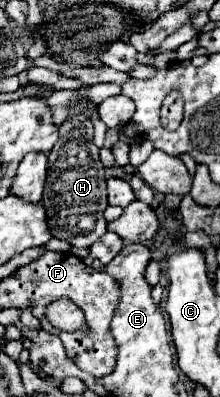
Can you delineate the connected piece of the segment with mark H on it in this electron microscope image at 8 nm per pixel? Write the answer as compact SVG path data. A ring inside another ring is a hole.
M82 101L70 109L68 119L60 125L60 137L56 141L56 147L52 147L48 155L48 177L46 177L46 189L42 205L46 209L48 219L68 219L68 217L82 217L82 215L94 215L94 227L92 229L80 229L80 227L52 227L50 233L56 239L68 241L72 247L86 249L90 247L98 237L106 233L106 219L104 209L108 207L106 199L106 169L100 163L98 147L92 143L92 121L82 115L82 107L90 101Z

